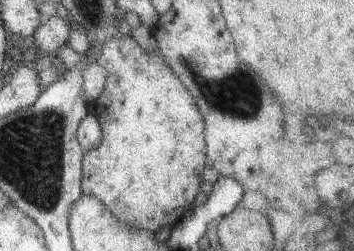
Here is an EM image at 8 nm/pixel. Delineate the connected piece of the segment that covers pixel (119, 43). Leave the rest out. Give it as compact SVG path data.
M121 34L105 39L95 63L106 70L102 91L95 98L102 137L94 149L82 154L82 194L98 198L121 223L157 234L158 230L173 226L193 206L193 198L200 192L201 172L206 166L202 116L159 50L145 52L132 37Z

